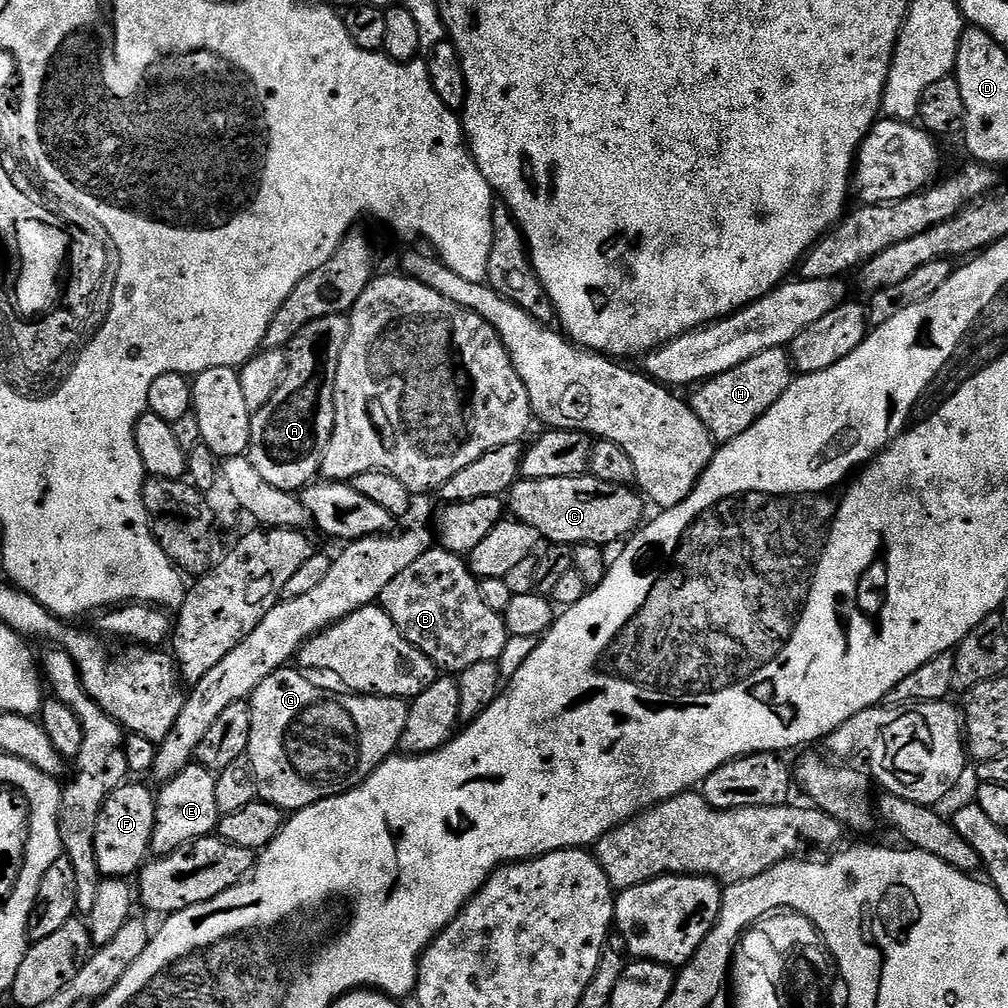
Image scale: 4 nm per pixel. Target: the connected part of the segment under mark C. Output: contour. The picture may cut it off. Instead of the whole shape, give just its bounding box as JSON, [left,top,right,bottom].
[506,474,645,546]

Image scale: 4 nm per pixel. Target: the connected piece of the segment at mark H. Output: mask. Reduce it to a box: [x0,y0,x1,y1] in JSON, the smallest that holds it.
[690,348,793,442]

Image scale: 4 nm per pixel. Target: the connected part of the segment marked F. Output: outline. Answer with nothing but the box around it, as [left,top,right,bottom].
[94,782,156,878]

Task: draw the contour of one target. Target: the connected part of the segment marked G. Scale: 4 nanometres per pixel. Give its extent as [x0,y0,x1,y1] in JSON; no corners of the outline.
[246,667,408,814]

